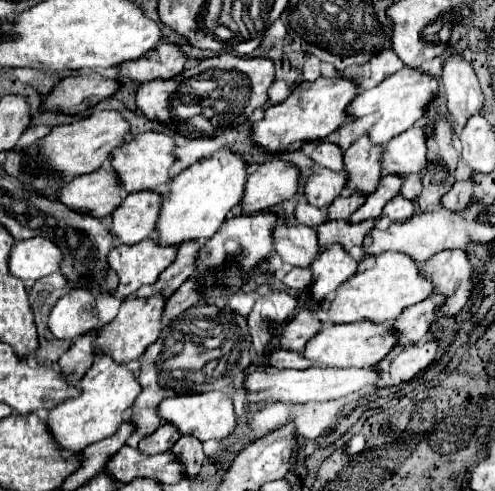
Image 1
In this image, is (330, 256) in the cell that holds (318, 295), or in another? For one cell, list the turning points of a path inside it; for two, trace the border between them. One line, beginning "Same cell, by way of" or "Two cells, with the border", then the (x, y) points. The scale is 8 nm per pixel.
Same cell, by way of (326, 274)

